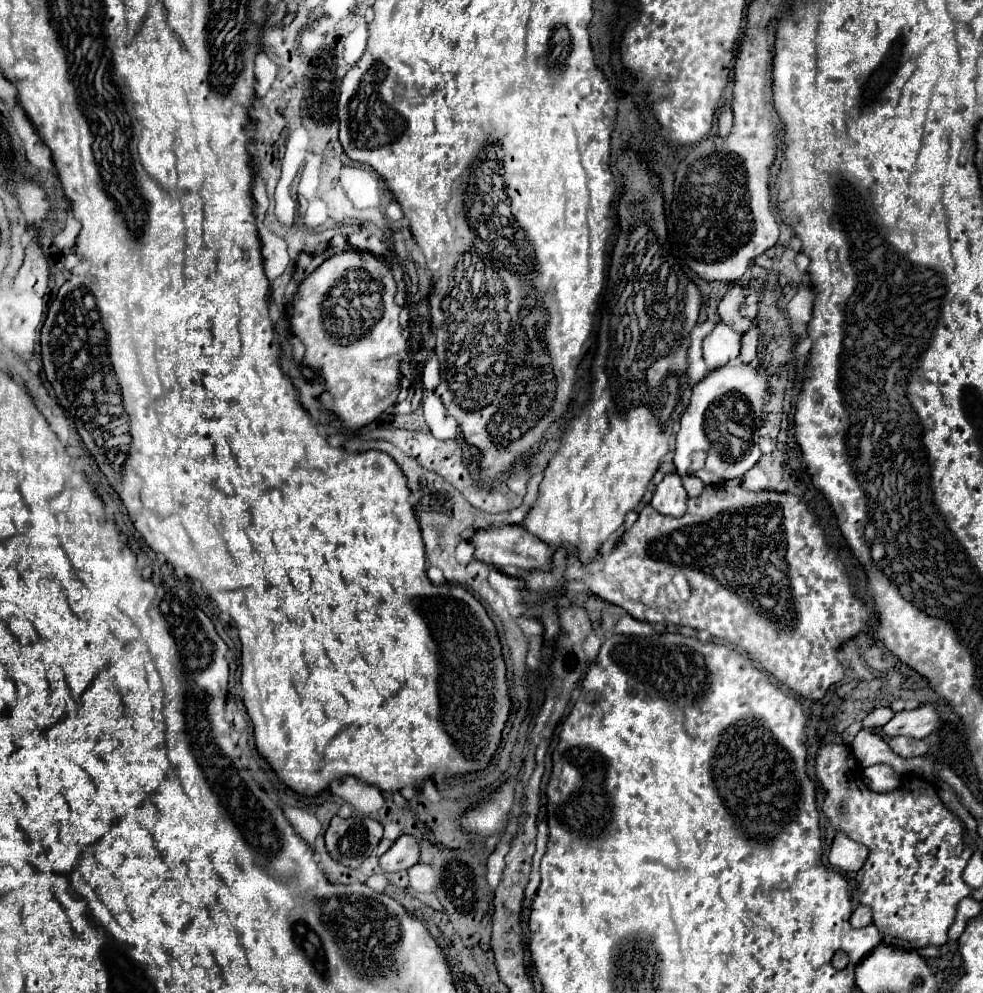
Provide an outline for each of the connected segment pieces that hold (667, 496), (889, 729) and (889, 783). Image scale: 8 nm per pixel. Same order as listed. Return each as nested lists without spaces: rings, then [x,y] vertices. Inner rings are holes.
[[[677,473],[665,475],[665,479],[657,485],[653,495],[653,509],[663,515],[681,517],[687,509],[687,491],[681,485],[681,477]]]
[[[921,705],[913,711],[899,711],[883,727],[887,735],[907,735],[913,739],[925,739],[937,727],[937,711],[931,705]]]
[[[875,764],[864,768],[863,777],[867,787],[877,793],[893,791],[897,785],[901,784],[900,776],[893,770],[893,767],[887,764]]]

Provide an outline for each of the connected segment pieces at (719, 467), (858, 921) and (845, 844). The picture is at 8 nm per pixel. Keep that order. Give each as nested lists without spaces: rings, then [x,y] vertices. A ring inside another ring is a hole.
[[[731,361],[725,367],[719,367],[711,371],[699,385],[693,387],[691,403],[681,415],[681,429],[677,433],[677,443],[675,443],[675,467],[679,475],[695,475],[699,477],[705,485],[717,485],[723,481],[731,481],[747,473],[761,457],[757,441],[753,441],[755,431],[763,425],[763,397],[767,395],[767,373],[765,369],[757,365],[745,365],[739,361]]]
[[[859,905],[851,915],[851,925],[853,927],[865,927],[869,923],[871,923],[871,909],[867,909],[865,905]]]
[[[837,833],[833,839],[833,845],[829,849],[829,863],[845,873],[849,871],[857,871],[859,867],[863,867],[865,859],[867,859],[867,847],[849,839],[843,833]]]

